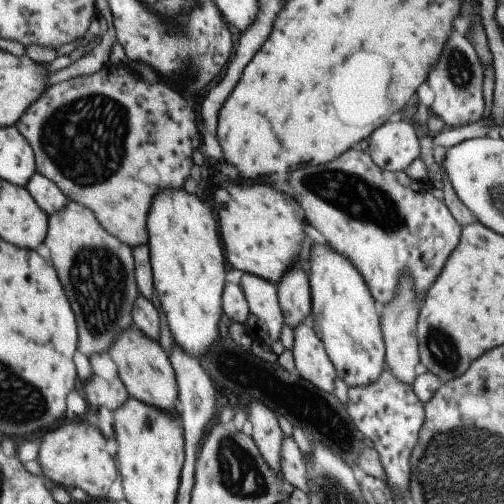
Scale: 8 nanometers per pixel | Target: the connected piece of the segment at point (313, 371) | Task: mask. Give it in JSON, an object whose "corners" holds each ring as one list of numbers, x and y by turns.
{"corners":[[300,322,294,328,293,335,293,358,301,378,319,390,332,394,336,372,319,336,309,322]]}

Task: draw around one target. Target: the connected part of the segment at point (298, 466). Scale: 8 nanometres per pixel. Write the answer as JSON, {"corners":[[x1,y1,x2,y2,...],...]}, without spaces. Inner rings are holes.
{"corners":[[283,435,281,442,281,476,292,487,297,487,306,494,306,468,301,453,291,436]]}

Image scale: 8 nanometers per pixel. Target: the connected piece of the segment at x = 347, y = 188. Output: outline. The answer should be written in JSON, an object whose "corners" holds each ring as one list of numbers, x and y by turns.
{"corners":[[367,150,345,151,333,162,323,166,299,166,291,174,291,186,295,188,295,198,303,210,305,220,325,236,327,245,331,244,332,249,356,266,374,302,383,304,391,300,399,275,403,273,412,276,416,297,421,300,460,239,460,224,457,224,444,202,431,195,430,182,411,179,403,171,379,168]]}

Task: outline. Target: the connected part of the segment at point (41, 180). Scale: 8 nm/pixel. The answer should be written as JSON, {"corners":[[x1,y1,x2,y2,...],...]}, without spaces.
{"corners":[[39,171,30,178,26,187,49,216,61,210,69,202,68,196,59,185]]}

